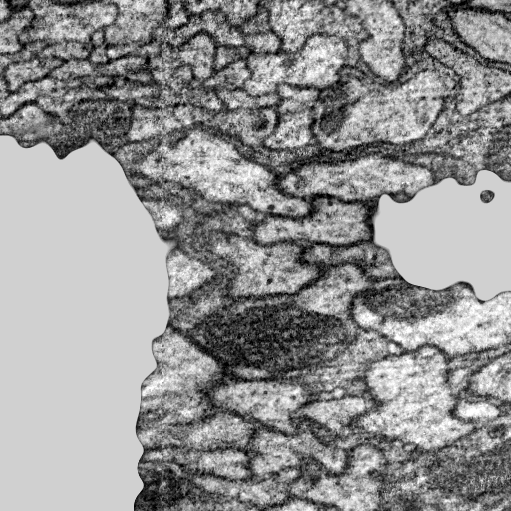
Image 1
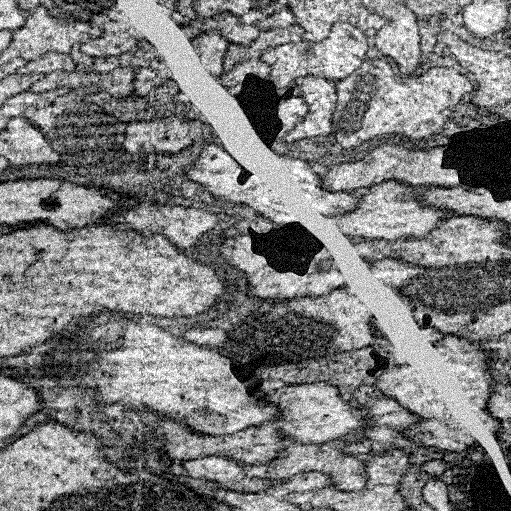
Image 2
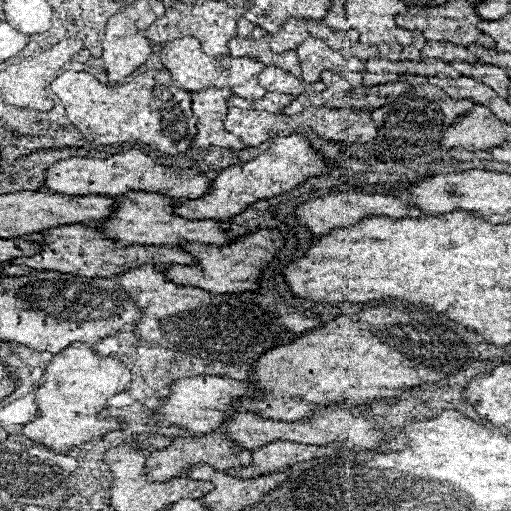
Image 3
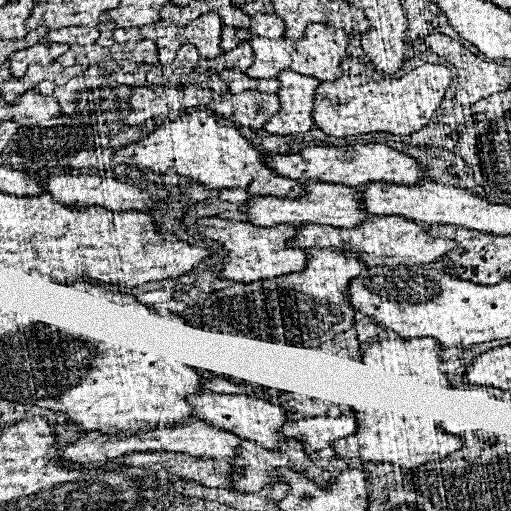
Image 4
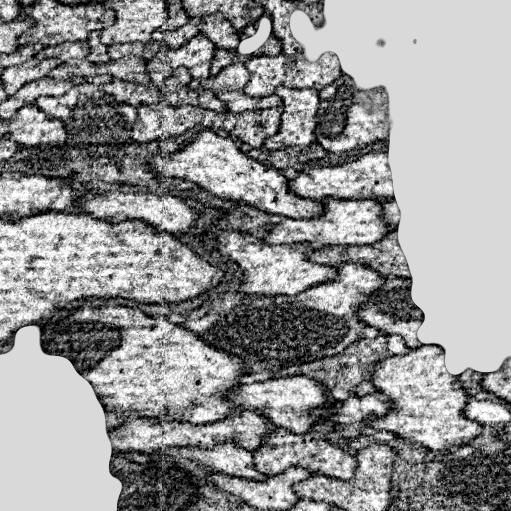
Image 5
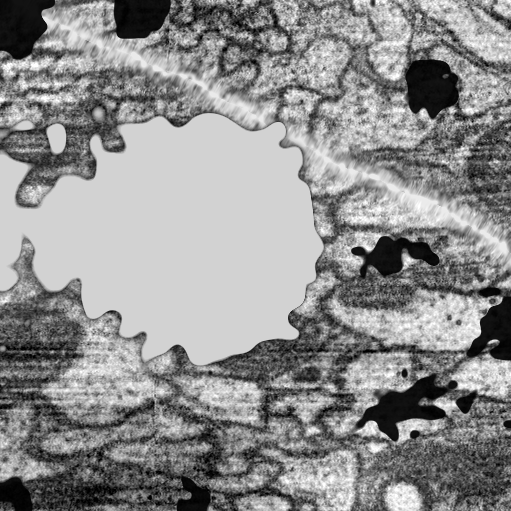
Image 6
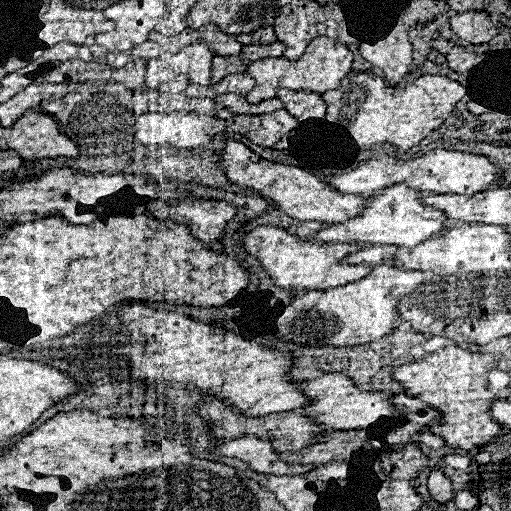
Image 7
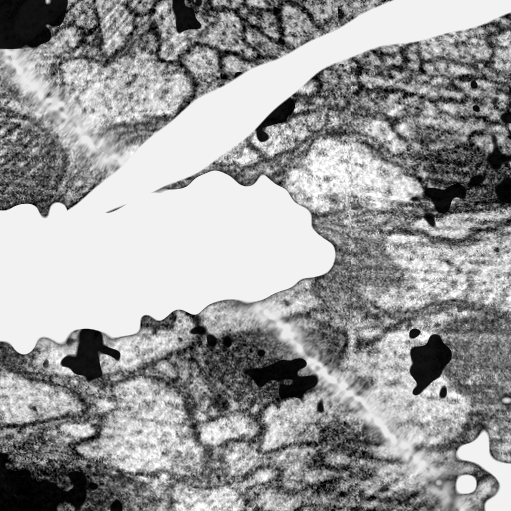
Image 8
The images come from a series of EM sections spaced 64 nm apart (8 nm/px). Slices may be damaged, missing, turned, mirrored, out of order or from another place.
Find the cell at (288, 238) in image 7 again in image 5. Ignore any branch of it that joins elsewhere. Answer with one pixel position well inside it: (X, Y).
(283, 271)

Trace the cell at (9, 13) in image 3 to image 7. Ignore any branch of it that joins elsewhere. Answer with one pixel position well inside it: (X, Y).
(477, 27)

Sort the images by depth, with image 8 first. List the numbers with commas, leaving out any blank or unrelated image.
8, 6, 4, 1, 5, 3, 2, 7

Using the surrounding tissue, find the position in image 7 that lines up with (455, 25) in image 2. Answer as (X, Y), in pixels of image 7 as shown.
(447, 30)

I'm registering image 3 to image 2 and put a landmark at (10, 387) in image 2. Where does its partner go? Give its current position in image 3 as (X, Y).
(482, 374)

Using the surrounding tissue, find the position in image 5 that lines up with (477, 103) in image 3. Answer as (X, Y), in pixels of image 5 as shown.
(33, 103)

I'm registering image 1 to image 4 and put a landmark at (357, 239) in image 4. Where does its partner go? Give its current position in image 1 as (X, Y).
(352, 256)

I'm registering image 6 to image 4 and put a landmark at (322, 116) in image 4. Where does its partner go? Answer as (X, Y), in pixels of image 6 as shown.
(325, 135)

